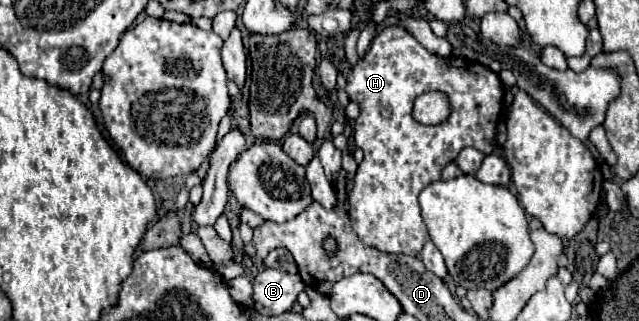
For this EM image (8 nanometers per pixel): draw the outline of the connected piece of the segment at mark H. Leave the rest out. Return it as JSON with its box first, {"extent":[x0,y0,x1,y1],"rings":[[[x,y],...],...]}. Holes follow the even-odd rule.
{"extent":[347,27,505,257],"rings":[[[385,27],[373,41],[371,47],[361,59],[351,75],[347,77],[347,93],[351,101],[359,105],[359,117],[353,125],[353,143],[363,149],[363,161],[357,167],[353,191],[349,195],[351,209],[349,219],[353,231],[361,239],[363,245],[375,247],[383,253],[403,253],[417,257],[429,241],[429,233],[425,229],[421,211],[419,211],[419,193],[429,183],[441,179],[441,171],[447,163],[455,161],[461,149],[475,147],[477,151],[489,155],[495,149],[495,127],[503,105],[505,87],[495,71],[485,65],[477,65],[477,61],[469,61],[465,57],[439,57],[429,53],[409,31],[403,27]],[[427,91],[441,91],[447,95],[451,111],[449,117],[441,125],[421,125],[413,119],[413,101],[417,95]]]}

